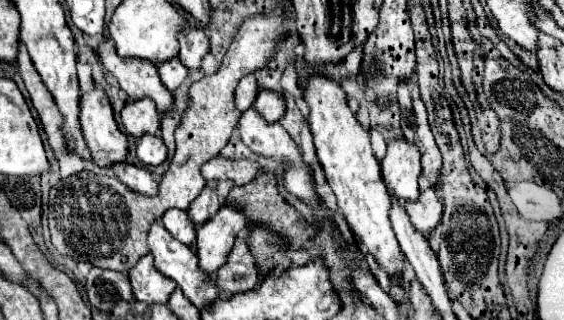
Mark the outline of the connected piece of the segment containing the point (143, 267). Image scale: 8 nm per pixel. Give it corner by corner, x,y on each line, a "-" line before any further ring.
151,254
143,256
137,262
137,266
133,266
129,270
129,280
133,286
135,298
143,300
143,302
165,304
167,298
171,296
171,292
175,290
175,282
171,278
159,274
159,270
155,270

